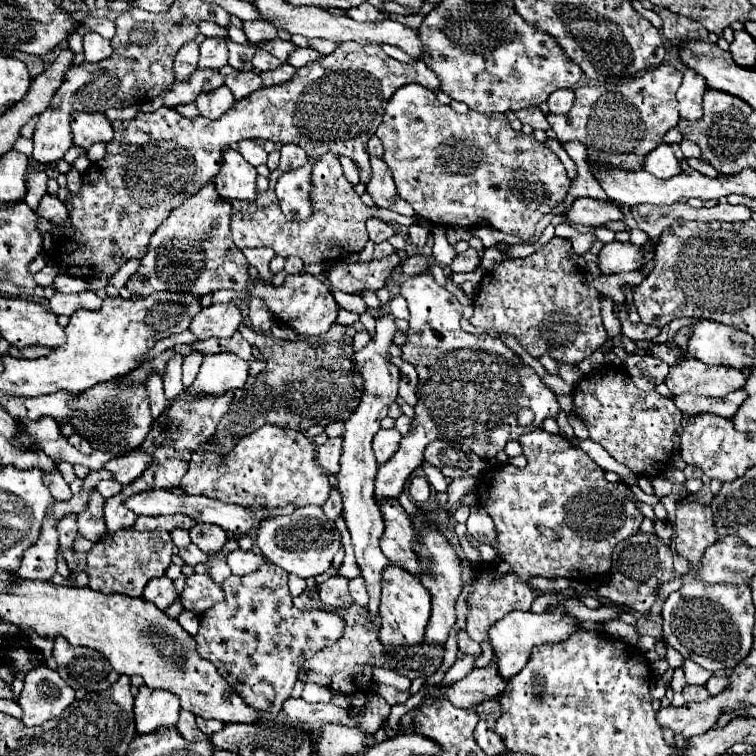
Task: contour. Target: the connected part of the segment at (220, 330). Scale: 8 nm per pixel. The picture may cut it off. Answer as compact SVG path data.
M233 302L215 304L201 310L193 318L193 324L189 324L189 330L197 336L197 340L231 338L241 322L243 322L241 310Z

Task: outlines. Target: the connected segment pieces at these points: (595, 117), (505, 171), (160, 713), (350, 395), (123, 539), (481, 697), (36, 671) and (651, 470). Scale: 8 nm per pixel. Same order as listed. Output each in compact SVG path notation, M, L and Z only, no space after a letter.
M661 64L647 70L633 82L619 86L583 86L575 90L575 104L569 114L547 114L557 138L581 140L587 144L589 160L621 170L641 170L645 156L663 142L667 130L679 122L675 92L681 86L681 72Z
M405 84L391 96L375 134L385 148L383 160L393 174L399 196L413 206L415 214L441 226L473 228L489 224L521 240L531 240L541 216L557 208L571 186L557 154L533 136L513 130L505 114L479 114L473 110L457 114L451 106L441 104L435 92L419 84Z
M139 688L135 698L135 726L139 734L155 732L159 726L175 726L179 720L179 698L167 690Z
M335 322L327 334L319 336L329 342L325 348L309 348L309 344L317 342L319 338L299 336L297 342L285 342L273 338L271 334L255 332L243 324L239 332L249 344L259 346L267 366L261 374L251 376L245 386L235 392L229 412L223 414L211 438L213 450L229 454L237 438L249 436L263 424L277 424L281 428L305 432L311 424L327 426L331 422L345 422L357 408L363 392L363 378L351 360L353 346L349 344L347 350L339 348L339 342L345 340L345 328L341 324Z
M117 530L117 534L105 534L87 552L87 576L89 586L97 592L123 594L127 598L139 598L149 580L161 578L171 564L173 542L169 532L137 532Z
M491 662L485 668L475 668L465 676L463 680L455 682L453 686L445 688L443 694L459 708L475 706L479 702L497 698L505 692L509 680L503 680L501 674L497 674L497 666Z
M33 668L25 676L25 688L19 698L25 726L39 726L57 718L75 700L75 690L63 678L47 668Z
M603 364L587 374L573 390L573 414L583 420L591 440L601 444L617 462L625 464L637 476L663 476L673 454L673 434L681 426L683 414L671 398L655 390L639 390L627 372Z

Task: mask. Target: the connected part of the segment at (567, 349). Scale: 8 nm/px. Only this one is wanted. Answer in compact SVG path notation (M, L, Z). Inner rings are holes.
M551 238L545 246L537 248L527 258L505 258L499 266L487 272L479 284L479 290L473 298L475 312L471 324L477 332L499 332L509 334L519 340L519 344L535 358L549 352L555 360L577 366L581 360L591 356L599 346L605 344L607 332L601 322L601 296L599 290L587 284L585 272L571 260L571 242L567 238Z

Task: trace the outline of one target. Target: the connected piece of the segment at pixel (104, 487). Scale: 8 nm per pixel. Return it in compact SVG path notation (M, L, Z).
M101 480L95 490L97 490L103 498L111 498L111 496L115 496L115 494L121 492L121 484L115 482L115 480Z

